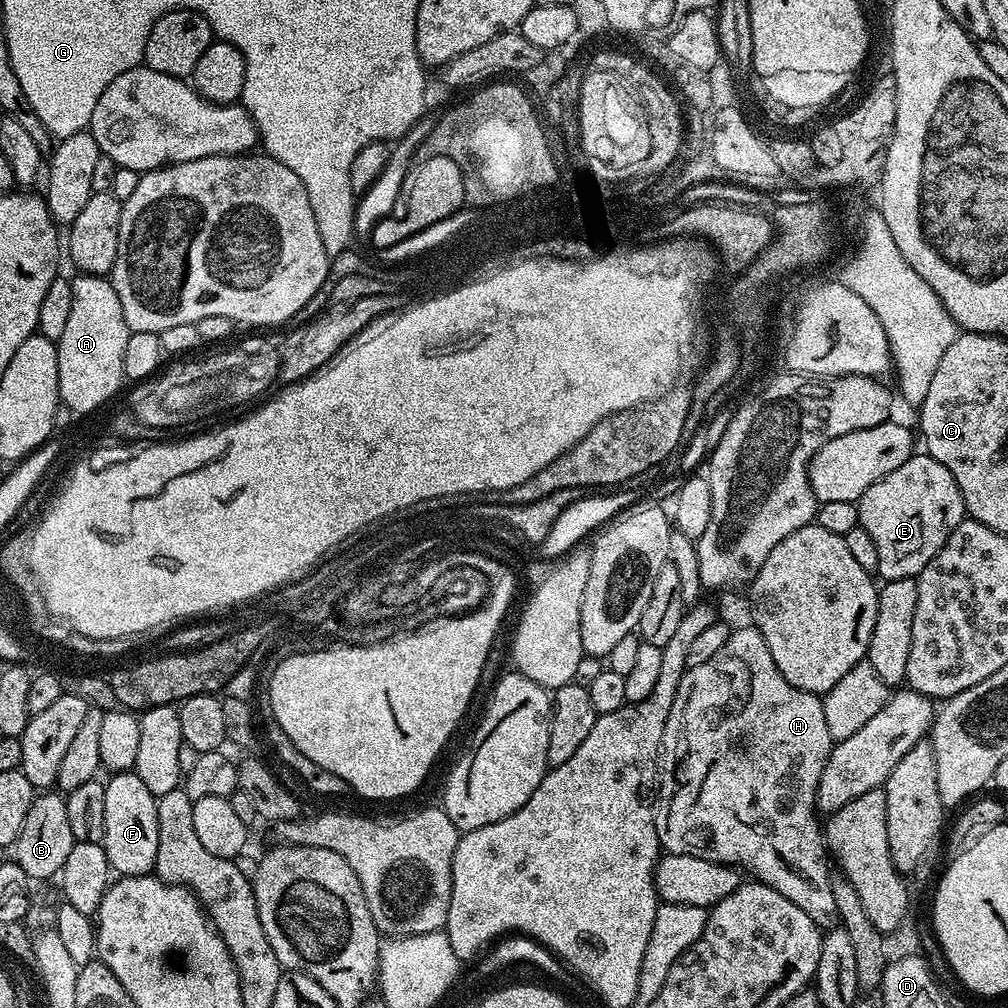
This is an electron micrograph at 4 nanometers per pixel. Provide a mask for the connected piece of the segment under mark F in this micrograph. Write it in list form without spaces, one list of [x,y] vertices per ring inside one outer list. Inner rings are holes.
[[[135,770],[117,772],[107,777],[106,830],[103,845],[108,867],[120,876],[147,876],[156,867],[158,858],[158,806],[157,797],[146,790],[142,778]]]

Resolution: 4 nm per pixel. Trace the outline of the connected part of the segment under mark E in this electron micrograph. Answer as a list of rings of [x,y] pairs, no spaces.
[[[914,454],[898,470],[890,470],[886,478],[874,482],[860,495],[859,527],[874,538],[878,549],[878,576],[881,581],[910,580],[942,550],[946,538],[965,520],[962,494],[954,474],[927,454]]]

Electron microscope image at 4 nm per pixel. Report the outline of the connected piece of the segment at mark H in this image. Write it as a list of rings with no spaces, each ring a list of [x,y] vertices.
[[[754,626],[747,627],[748,628],[740,628],[737,632],[736,629],[729,631],[728,641],[722,646],[722,650],[718,650],[718,654],[714,654],[714,658],[708,659],[707,662],[698,662],[698,666],[694,666],[693,668],[685,667],[682,682],[678,682],[678,692],[674,694],[674,702],[670,706],[670,714],[664,723],[664,733],[662,734],[662,742],[660,743],[660,758],[658,761],[658,795],[654,800],[654,823],[656,825],[656,833],[660,839],[661,849],[663,849],[665,853],[673,852],[674,854],[690,854],[694,858],[706,858],[710,862],[729,865],[744,874],[749,872],[749,874],[752,875],[749,877],[755,878],[759,883],[770,886],[774,890],[778,890],[778,894],[790,898],[790,902],[794,902],[794,906],[798,906],[802,910],[806,910],[806,914],[810,914],[810,918],[820,929],[827,930],[829,928],[837,927],[838,919],[836,915],[834,895],[831,890],[833,875],[831,873],[828,874],[828,864],[830,868],[830,853],[826,847],[821,821],[816,821],[816,816],[818,817],[818,809],[816,807],[818,786],[820,785],[820,779],[822,778],[822,770],[826,766],[828,755],[832,753],[832,745],[834,743],[832,735],[830,734],[830,726],[826,726],[824,702],[815,692],[798,690],[798,686],[790,686],[790,682],[786,682],[786,678],[782,678],[782,670],[778,670],[778,666],[774,666],[774,658],[770,658],[770,646],[766,646],[766,638],[762,638],[762,634]]]

